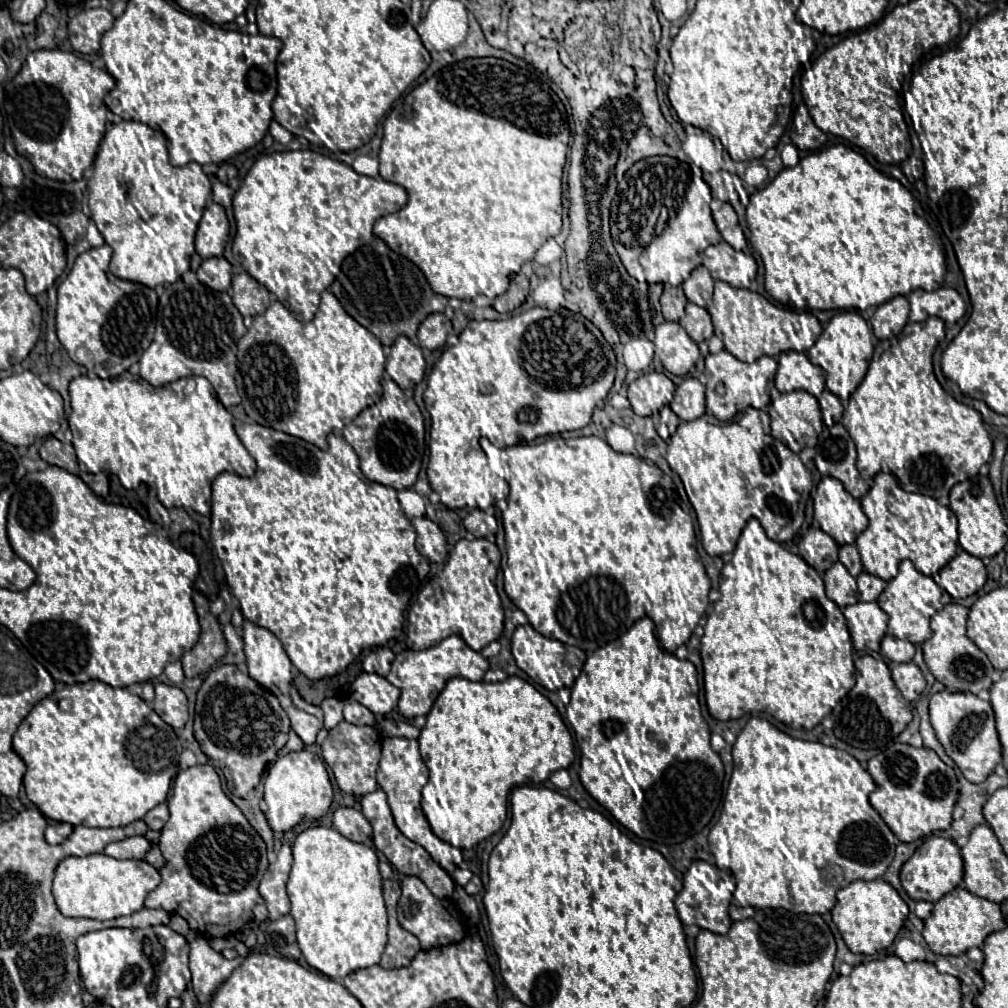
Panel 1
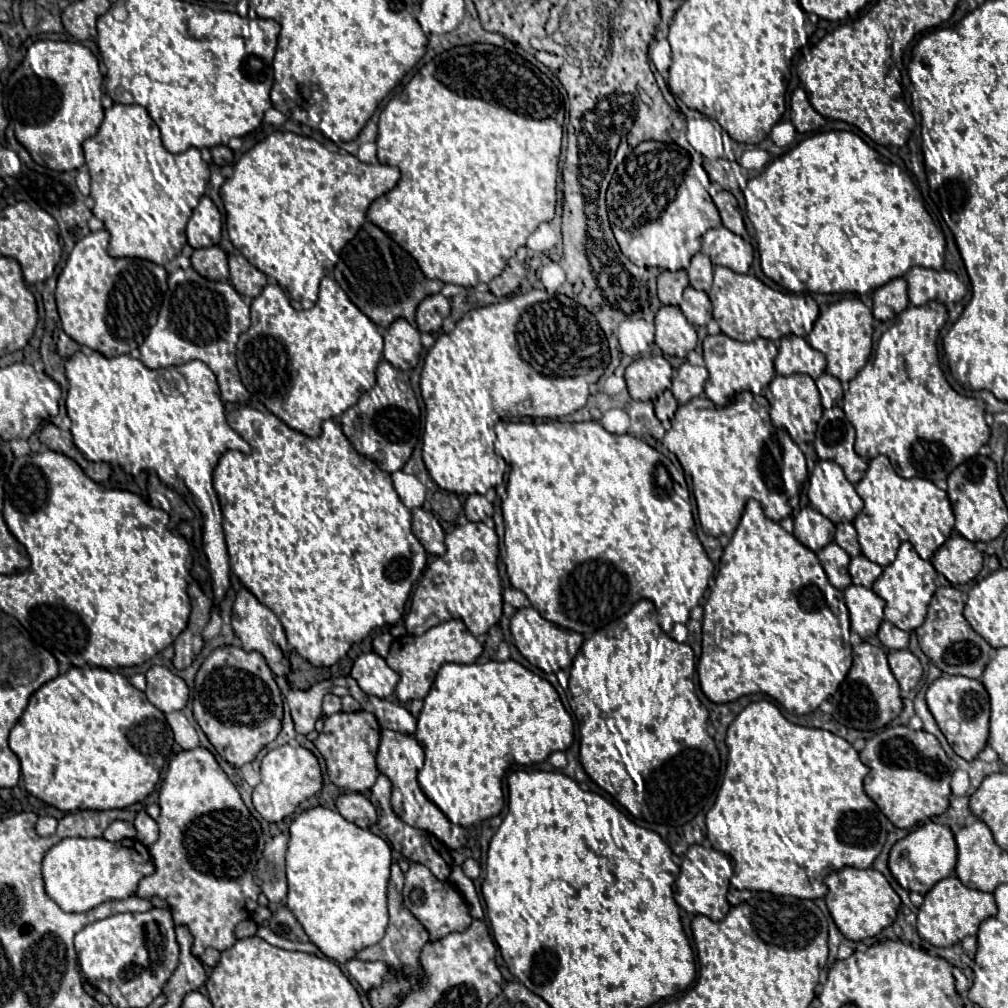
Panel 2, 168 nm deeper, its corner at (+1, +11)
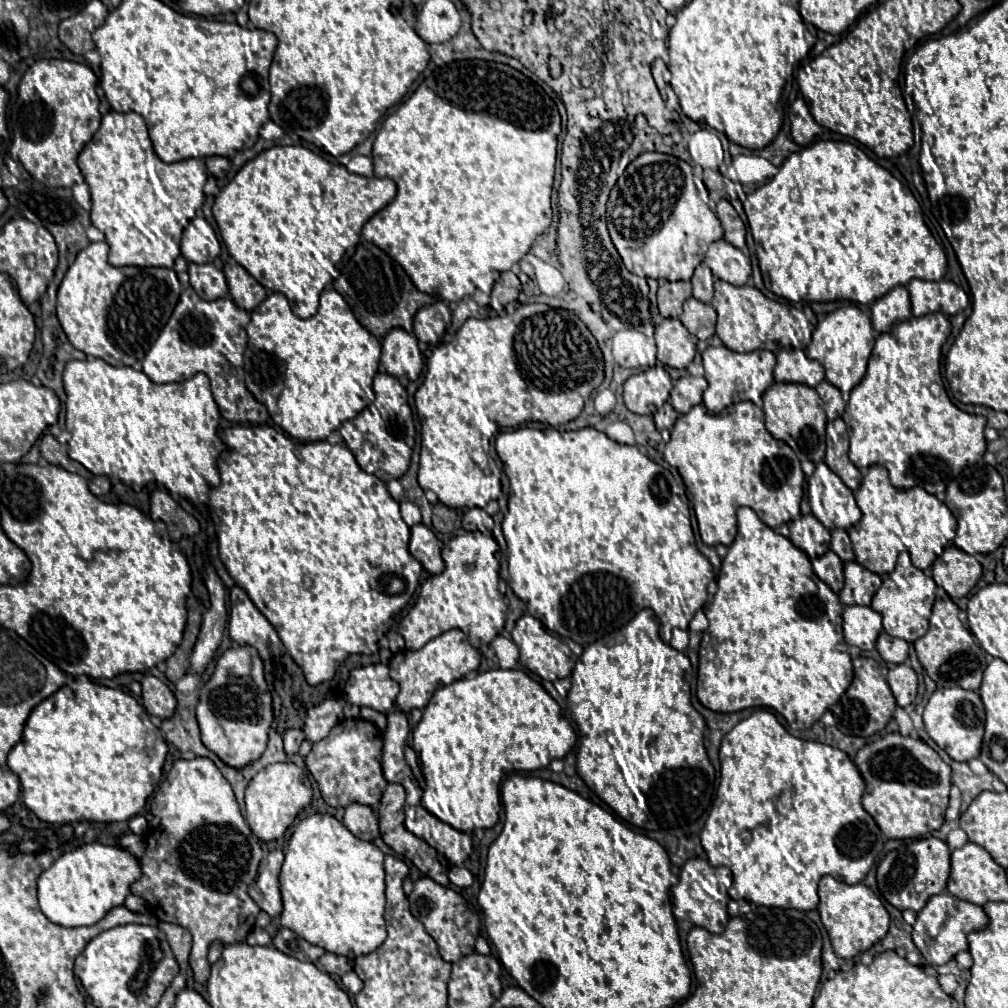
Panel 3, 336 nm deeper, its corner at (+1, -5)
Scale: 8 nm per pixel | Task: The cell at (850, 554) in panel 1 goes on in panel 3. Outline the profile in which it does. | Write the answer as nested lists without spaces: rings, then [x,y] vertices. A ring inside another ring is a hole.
[[[833,530],[831,532],[831,550],[843,560],[843,562],[853,562],[855,560],[855,554],[853,554],[853,548],[851,548],[851,540],[847,536],[845,530]]]

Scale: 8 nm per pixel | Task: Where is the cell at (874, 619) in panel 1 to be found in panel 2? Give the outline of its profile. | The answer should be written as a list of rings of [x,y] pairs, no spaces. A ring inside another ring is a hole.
[[[865,586],[845,588],[845,604],[851,616],[851,630],[861,638],[875,636],[883,620],[885,602]]]

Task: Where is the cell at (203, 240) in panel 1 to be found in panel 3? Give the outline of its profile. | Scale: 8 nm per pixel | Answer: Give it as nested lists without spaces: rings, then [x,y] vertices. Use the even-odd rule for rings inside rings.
[[[203,216],[193,218],[189,226],[183,230],[181,238],[181,254],[185,256],[185,260],[195,264],[205,264],[213,262],[219,256],[219,252],[221,244],[211,224]]]

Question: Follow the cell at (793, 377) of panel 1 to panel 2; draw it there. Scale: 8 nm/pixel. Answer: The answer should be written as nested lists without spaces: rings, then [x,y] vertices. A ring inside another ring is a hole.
[[[783,336],[779,344],[779,354],[775,358],[775,372],[781,376],[789,374],[809,374],[819,378],[825,372],[825,356],[811,348],[801,336]]]

